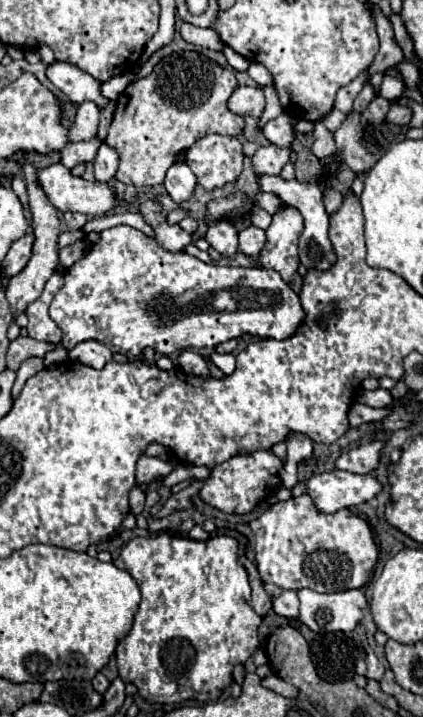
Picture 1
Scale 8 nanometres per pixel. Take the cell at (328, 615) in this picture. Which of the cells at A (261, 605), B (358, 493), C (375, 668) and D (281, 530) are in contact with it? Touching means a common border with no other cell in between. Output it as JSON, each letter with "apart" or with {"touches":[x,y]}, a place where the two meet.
{"A":"apart","B":"apart","C":"apart","D":{"touches":[329,592]}}

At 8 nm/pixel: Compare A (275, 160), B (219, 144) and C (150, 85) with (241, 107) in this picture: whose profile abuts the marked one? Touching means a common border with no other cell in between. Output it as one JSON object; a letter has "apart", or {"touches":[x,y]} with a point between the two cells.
{"A":"apart","B":"apart","C":{"touches":[227,106]}}

